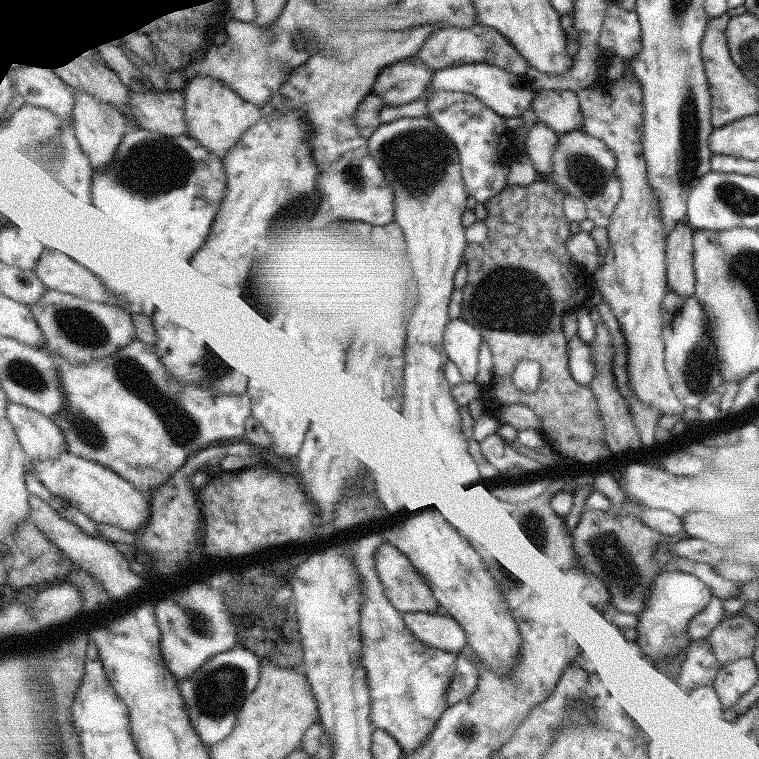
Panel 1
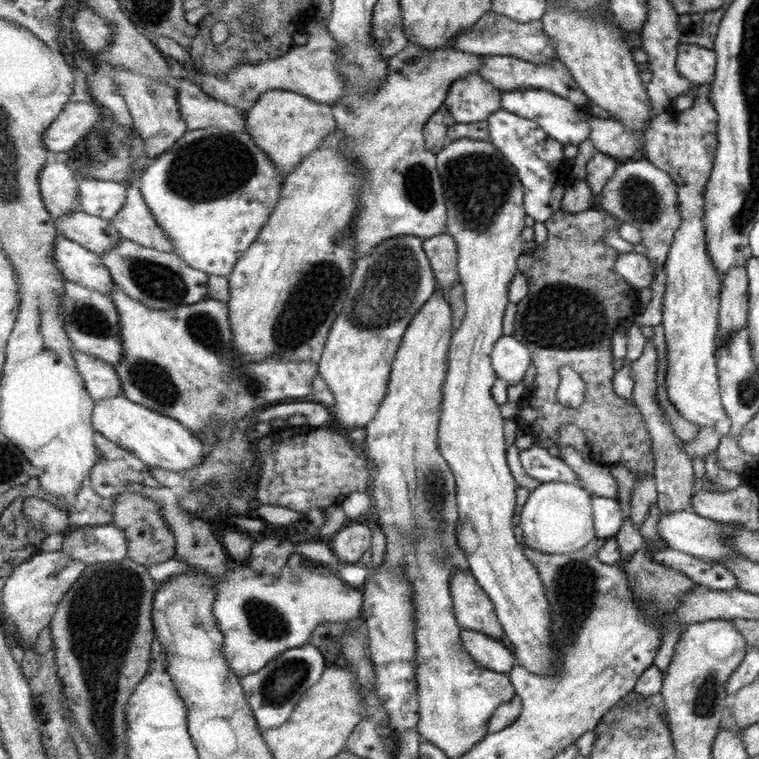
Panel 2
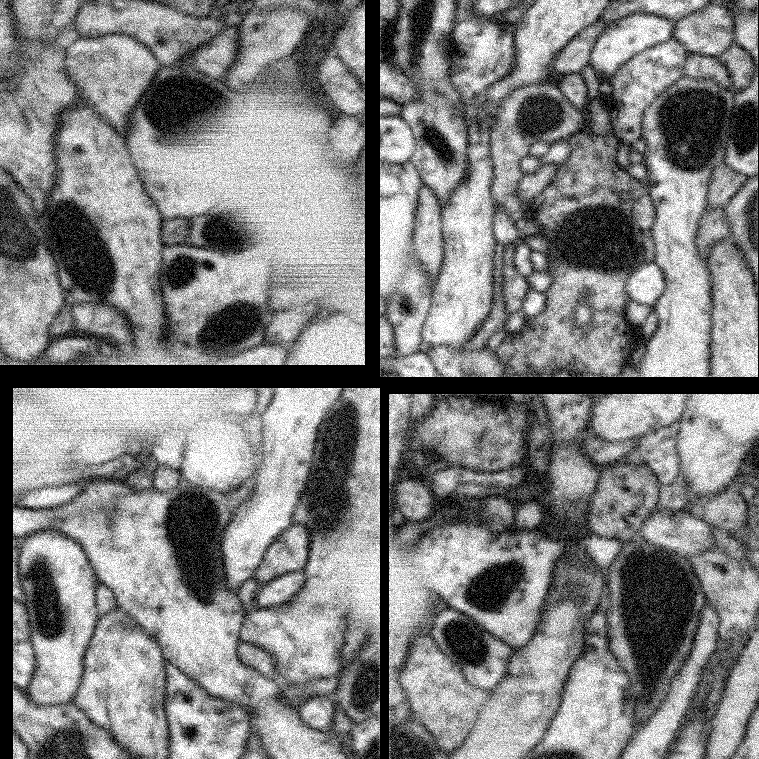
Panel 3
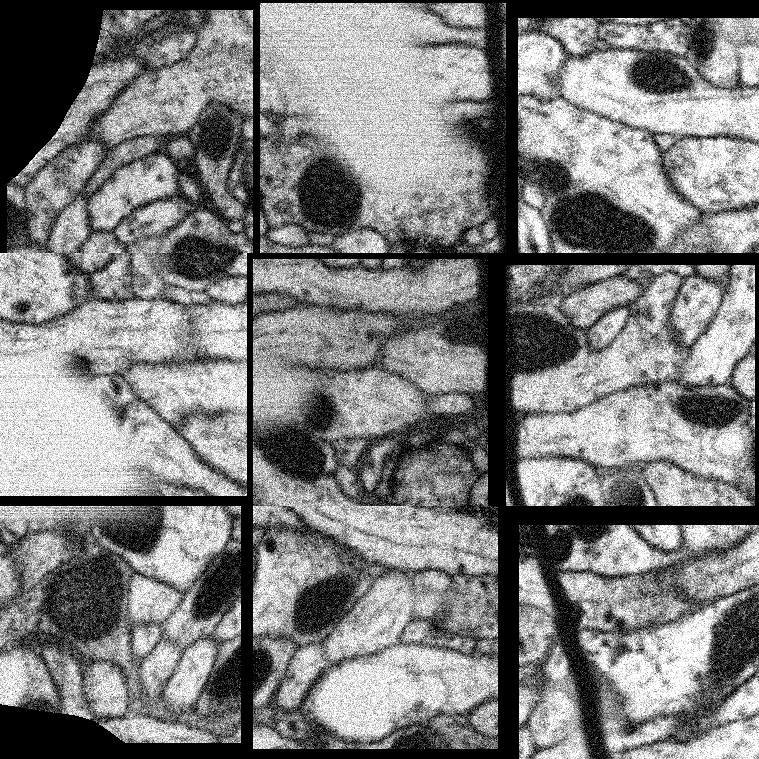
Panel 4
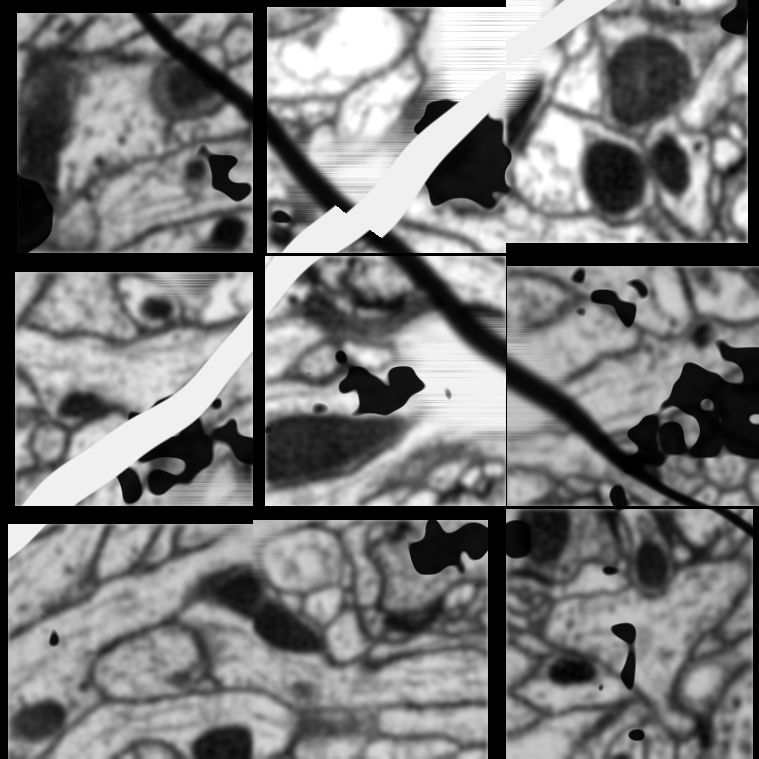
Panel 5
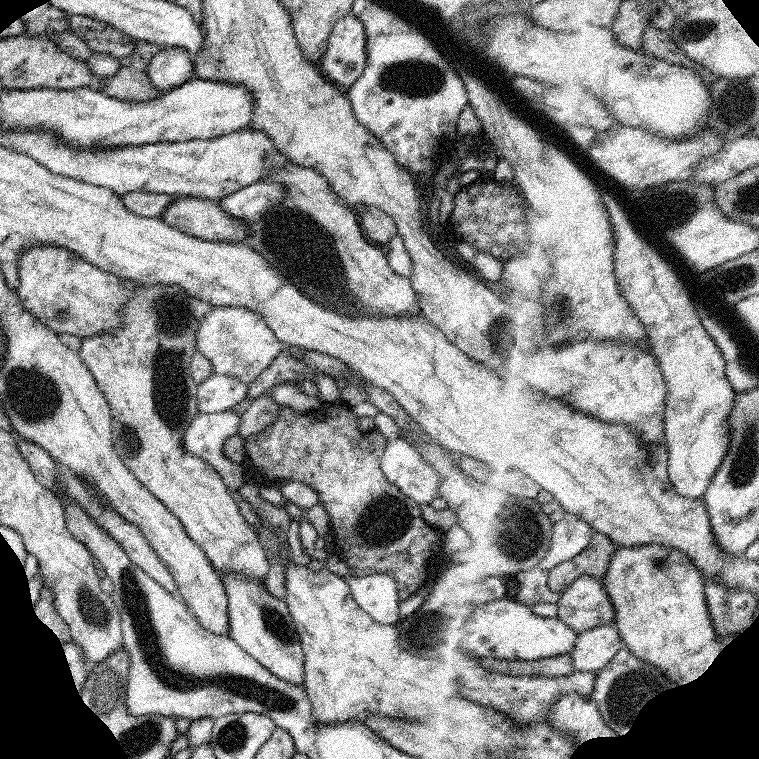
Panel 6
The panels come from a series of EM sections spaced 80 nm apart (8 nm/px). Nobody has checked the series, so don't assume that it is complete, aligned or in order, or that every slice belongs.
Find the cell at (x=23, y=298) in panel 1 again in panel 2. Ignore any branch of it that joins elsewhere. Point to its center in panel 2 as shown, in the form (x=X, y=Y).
(x=98, y=236)

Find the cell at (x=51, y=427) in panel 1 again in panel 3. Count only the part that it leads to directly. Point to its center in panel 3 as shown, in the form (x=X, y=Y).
(x=283, y=326)

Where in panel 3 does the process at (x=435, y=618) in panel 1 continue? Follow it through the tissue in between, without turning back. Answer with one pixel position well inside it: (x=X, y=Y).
(x=278, y=590)

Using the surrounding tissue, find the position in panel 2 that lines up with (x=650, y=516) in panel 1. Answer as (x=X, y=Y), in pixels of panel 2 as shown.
(x=702, y=569)

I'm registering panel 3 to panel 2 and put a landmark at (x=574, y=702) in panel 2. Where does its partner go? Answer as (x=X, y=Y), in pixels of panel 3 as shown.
(x=181, y=634)

